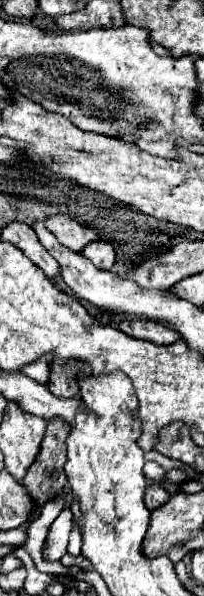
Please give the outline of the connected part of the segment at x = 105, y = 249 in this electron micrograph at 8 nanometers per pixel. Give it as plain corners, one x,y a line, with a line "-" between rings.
91,241
89,245
85,245
85,249
81,251
83,257
87,257
93,265
97,265
99,269
111,269
115,263
115,251
107,241

